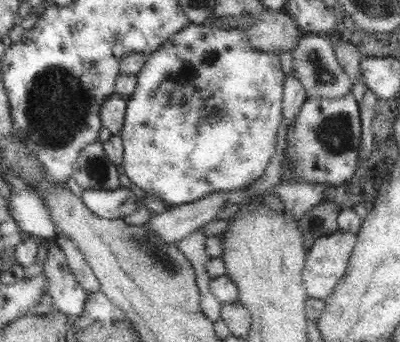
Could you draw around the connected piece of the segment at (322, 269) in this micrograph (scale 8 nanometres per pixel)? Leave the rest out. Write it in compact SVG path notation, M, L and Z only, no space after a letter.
M337 230L320 236L306 251L302 279L309 297L325 300L345 274L356 234Z

